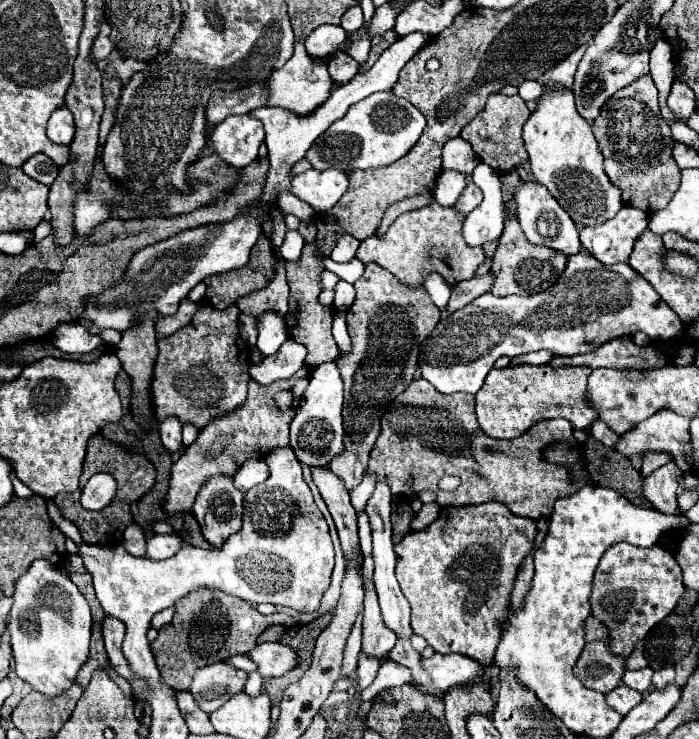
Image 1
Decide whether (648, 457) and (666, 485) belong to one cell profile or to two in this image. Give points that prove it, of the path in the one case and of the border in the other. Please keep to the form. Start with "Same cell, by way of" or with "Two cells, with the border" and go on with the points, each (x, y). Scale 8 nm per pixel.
Two cells, with the border (645, 477), (650, 476), (655, 470), (657, 470), (657, 468), (661, 468), (661, 466), (664, 466), (665, 464), (674, 461)

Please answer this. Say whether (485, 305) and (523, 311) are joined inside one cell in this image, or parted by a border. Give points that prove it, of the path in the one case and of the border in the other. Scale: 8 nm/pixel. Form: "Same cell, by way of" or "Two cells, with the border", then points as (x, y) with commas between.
Same cell, by way of (503, 304)

